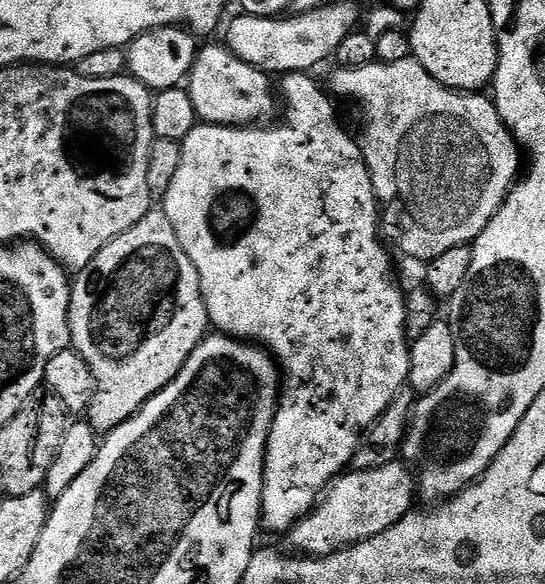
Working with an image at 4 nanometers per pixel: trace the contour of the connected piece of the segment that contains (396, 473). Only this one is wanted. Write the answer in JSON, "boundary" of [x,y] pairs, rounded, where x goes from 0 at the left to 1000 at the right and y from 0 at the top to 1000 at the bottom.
{"boundary":[[[736,788],[688,803],[637,807],[628,815],[613,818],[576,873],[532,908],[528,925],[536,938],[549,940],[549,949],[600,954],[624,945],[639,933],[651,933],[668,923],[683,923],[683,916],[712,909],[712,902],[734,896],[734,889],[741,889],[741,882],[761,870],[760,858],[763,860],[763,817]]]}

